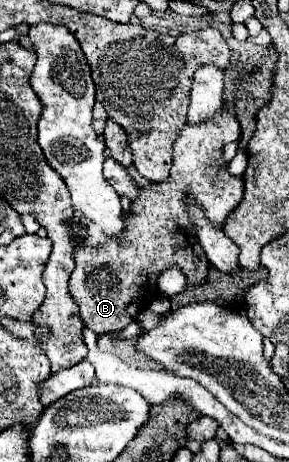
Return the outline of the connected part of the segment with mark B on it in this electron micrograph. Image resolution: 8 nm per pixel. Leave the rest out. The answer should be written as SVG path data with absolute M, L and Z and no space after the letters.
M226 104L216 114L216 118L210 118L202 124L188 124L186 122L186 126L182 128L182 134L174 142L174 162L170 168L170 178L166 182L152 182L152 184L140 188L138 198L134 198L130 202L130 210L124 212L124 234L122 234L122 238L106 242L106 246L90 246L86 242L86 234L82 234L82 238L78 238L78 246L74 248L76 268L74 268L72 278L70 278L70 292L76 300L76 304L80 306L80 316L84 320L84 324L90 330L94 330L96 334L118 332L124 326L128 326L130 322L134 322L134 318L146 306L146 302L152 302L152 298L156 298L160 294L156 280L172 264L178 264L184 270L184 274L188 278L188 286L196 286L200 282L206 282L206 272L210 268L210 262L208 262L204 250L200 248L200 244L196 240L194 226L190 224L190 218L186 214L184 194L186 192L192 194L194 200L204 208L206 218L210 218L218 228L222 228L224 218L238 206L238 202L244 196L242 178L232 176L228 172L228 164L222 160L224 146L240 140L240 134L242 134L240 120L234 114L230 114Z

